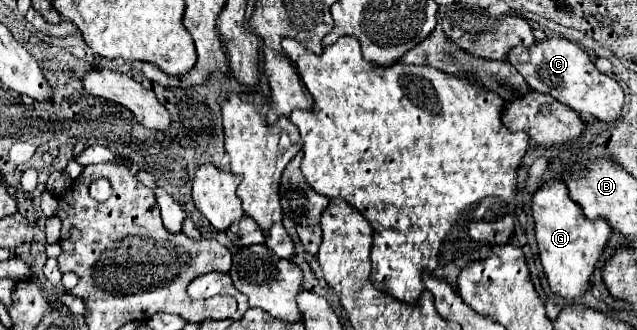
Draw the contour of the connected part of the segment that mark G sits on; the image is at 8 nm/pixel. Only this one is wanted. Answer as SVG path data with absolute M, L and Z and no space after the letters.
M558 178L542 184L532 194L532 218L536 228L540 260L552 290L564 298L576 298L584 294L584 284L590 282L596 262L600 260L600 254L612 232L610 224L604 218L588 220L582 208L570 200L566 184Z

